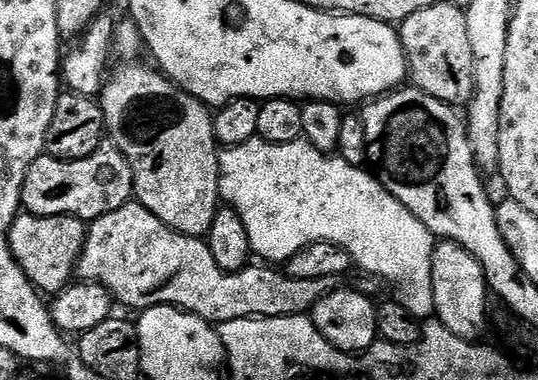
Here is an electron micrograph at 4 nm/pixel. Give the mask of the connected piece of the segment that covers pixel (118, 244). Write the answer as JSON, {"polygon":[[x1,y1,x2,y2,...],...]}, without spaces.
{"polygon":[[131,202,89,221,86,229,86,241,82,255,78,258,76,272,83,281,102,284,110,291,111,297,126,308,145,310,152,306,167,304,173,308,182,308,193,312,201,320,209,320,215,326,221,326,233,320,253,320,255,316,276,318,277,316,305,316,313,313,316,302,339,287,339,277,332,278,292,278,285,271,274,266,254,268,247,266,238,272,225,272,216,266,212,250,205,239,197,236,185,236,172,230,156,214,152,214,143,204]]}

